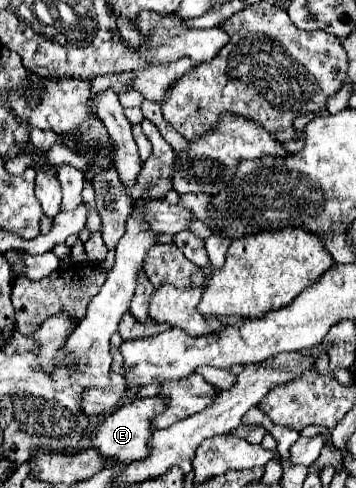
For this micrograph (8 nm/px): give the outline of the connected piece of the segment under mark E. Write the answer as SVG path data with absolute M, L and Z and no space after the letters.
M151 396L151 398L137 398L125 406L121 406L117 412L113 412L111 416L105 416L99 426L97 426L97 434L93 440L93 446L103 454L103 456L111 456L115 460L139 460L139 458L147 458L147 450L149 448L149 440L151 434L155 430L155 426L151 424L151 420L159 414L163 414L165 408L165 400L161 396Z

